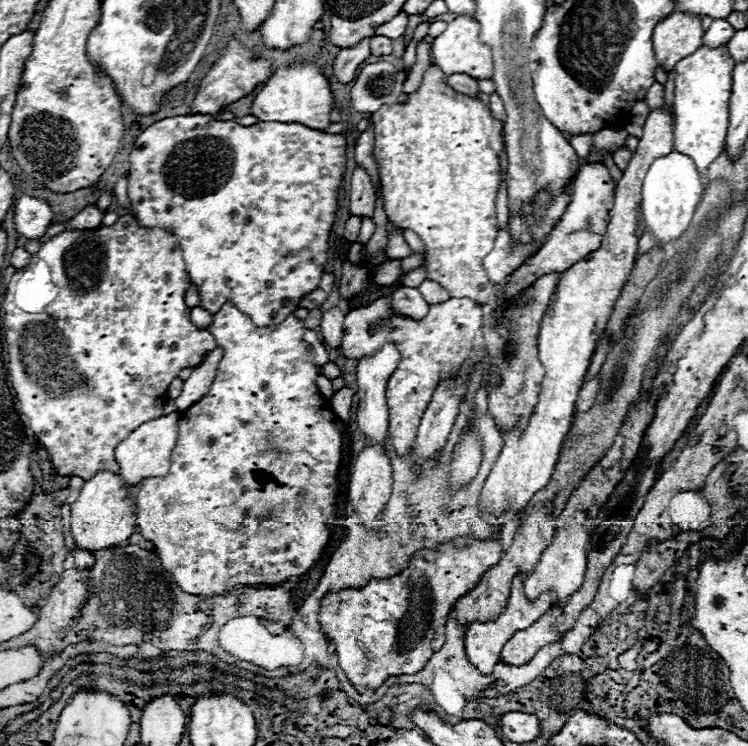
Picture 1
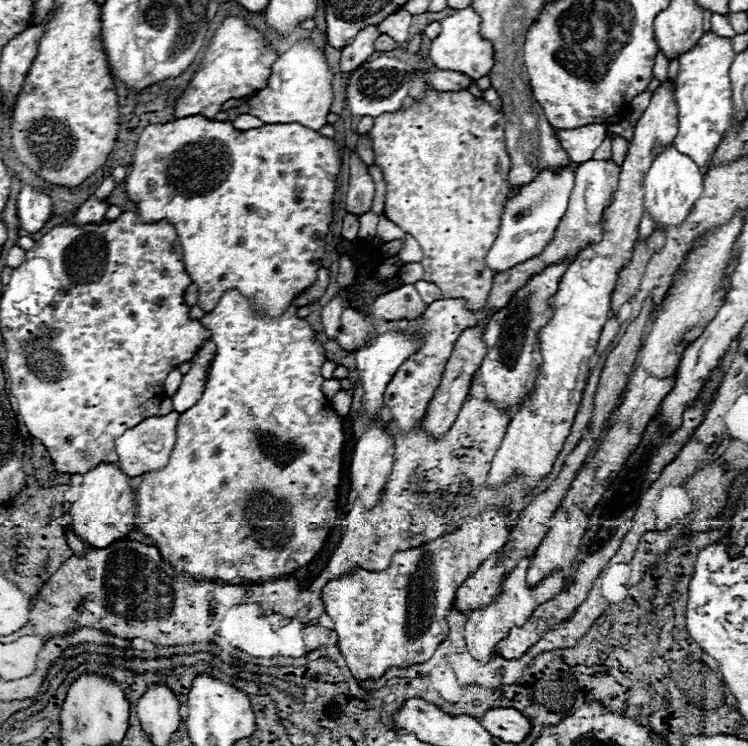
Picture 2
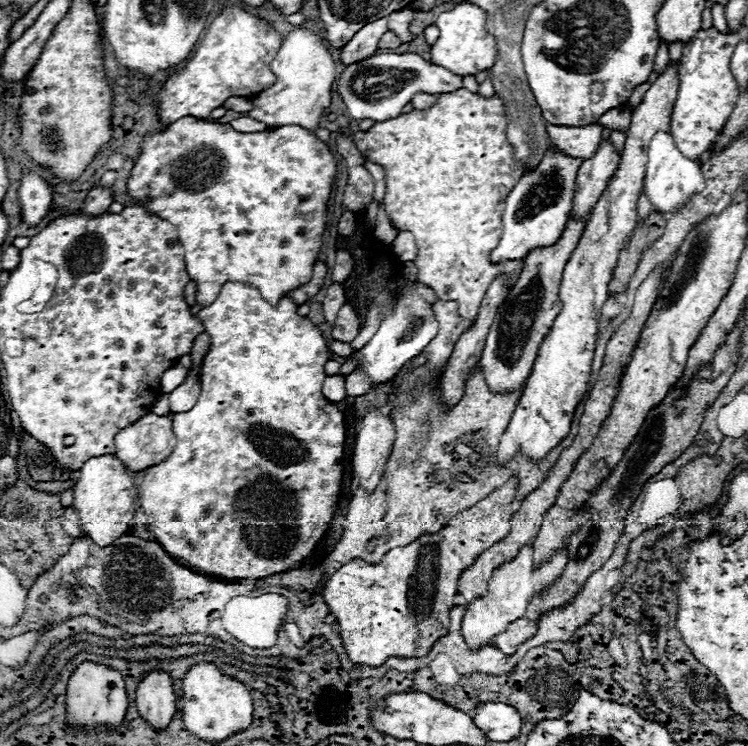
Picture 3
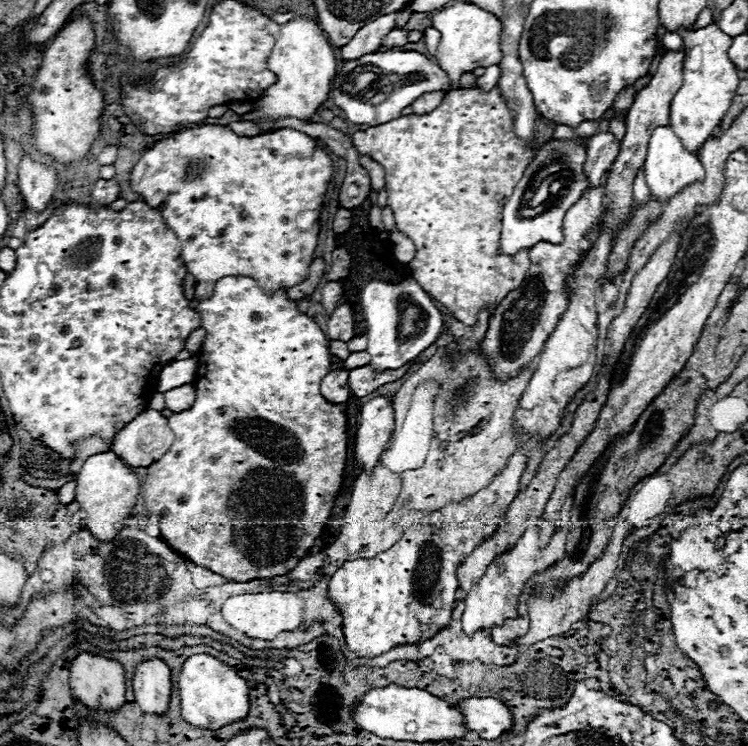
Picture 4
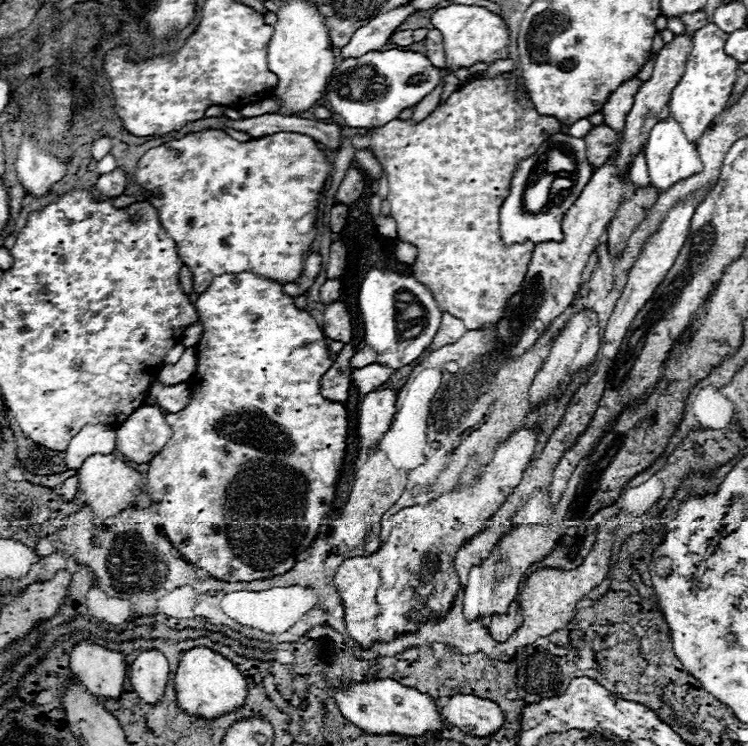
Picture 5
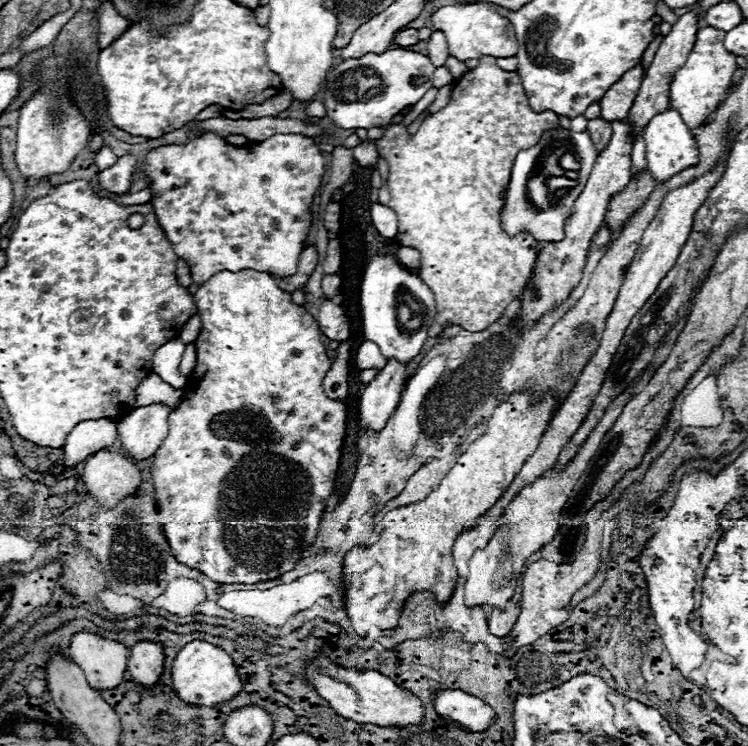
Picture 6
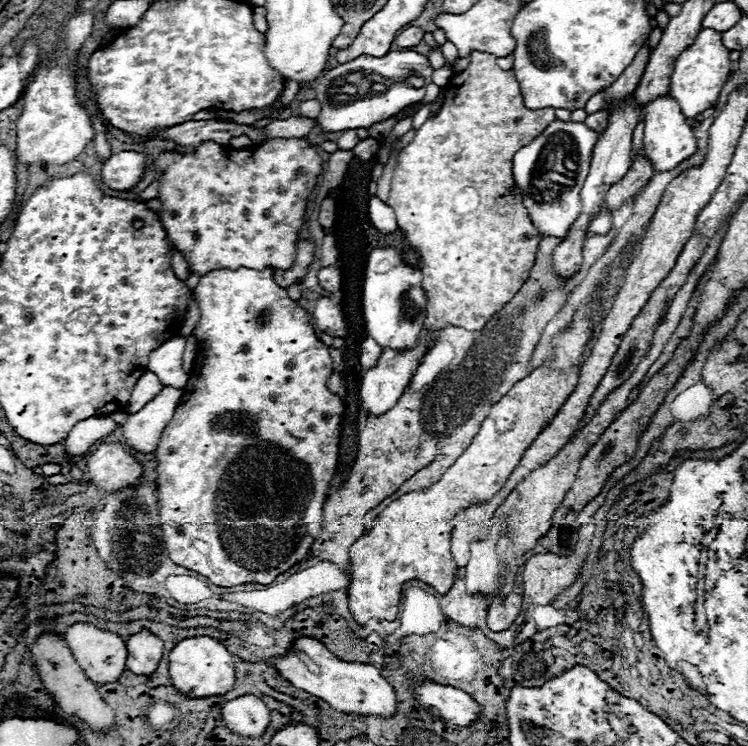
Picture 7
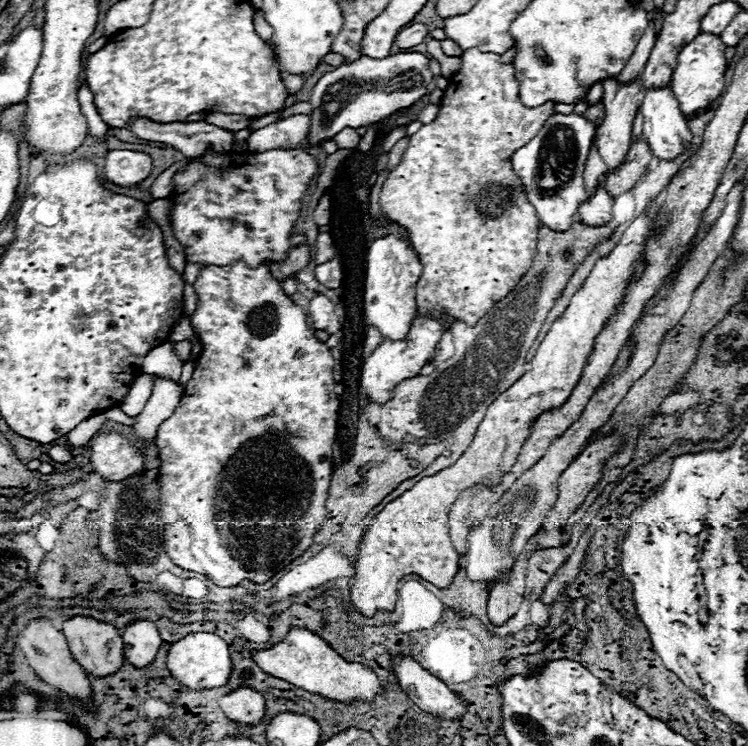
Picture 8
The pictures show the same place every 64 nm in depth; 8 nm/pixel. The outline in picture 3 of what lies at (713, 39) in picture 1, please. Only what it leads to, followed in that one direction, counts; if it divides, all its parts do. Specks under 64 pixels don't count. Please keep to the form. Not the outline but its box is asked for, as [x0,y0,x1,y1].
[712,6,728,34]

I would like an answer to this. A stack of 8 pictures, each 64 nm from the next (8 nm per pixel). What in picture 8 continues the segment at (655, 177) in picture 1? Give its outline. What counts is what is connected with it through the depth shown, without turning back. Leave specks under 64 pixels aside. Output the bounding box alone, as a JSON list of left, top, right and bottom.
[640,86,692,160]

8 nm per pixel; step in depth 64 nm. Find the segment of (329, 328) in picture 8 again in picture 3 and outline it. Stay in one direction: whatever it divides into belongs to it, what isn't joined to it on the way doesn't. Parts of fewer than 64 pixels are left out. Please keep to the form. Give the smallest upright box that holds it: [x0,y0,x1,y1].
[330,304,360,344]

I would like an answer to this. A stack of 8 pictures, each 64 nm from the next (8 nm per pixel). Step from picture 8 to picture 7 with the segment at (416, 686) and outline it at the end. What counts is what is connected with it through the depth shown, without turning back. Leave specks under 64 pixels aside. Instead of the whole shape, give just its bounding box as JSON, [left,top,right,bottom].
[416,682,482,726]

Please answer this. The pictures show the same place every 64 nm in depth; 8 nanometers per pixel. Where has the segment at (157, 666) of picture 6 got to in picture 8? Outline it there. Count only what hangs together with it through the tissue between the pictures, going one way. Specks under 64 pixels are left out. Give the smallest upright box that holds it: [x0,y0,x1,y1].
[122,620,162,668]

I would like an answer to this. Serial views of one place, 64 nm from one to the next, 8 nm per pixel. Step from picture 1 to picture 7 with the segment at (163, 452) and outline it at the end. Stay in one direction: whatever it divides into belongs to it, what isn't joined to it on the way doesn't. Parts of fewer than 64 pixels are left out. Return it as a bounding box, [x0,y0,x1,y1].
[122,386,182,454]

